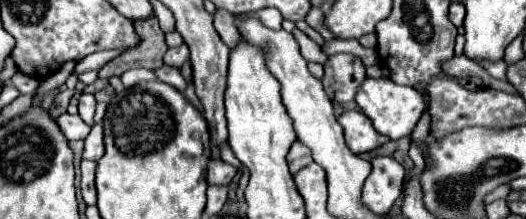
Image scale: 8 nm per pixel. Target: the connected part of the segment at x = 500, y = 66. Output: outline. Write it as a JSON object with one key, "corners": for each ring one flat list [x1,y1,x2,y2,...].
{"corners":[[481,60,481,66,483,66,493,78,505,80,505,68,507,68,507,64,505,64,503,60,499,60,499,62,487,62,487,60]]}

